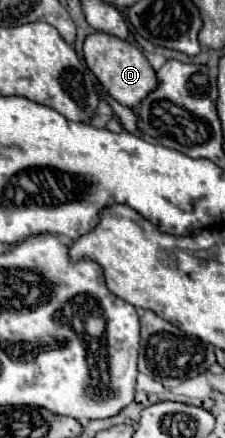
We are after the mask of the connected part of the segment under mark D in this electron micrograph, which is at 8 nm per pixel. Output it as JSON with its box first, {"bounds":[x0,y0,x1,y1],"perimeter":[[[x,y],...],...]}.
{"bounds":[84,33,158,107],"perimeter":[[[92,33],[84,41],[84,59],[90,71],[96,75],[96,79],[102,83],[104,91],[112,95],[120,105],[136,107],[148,93],[152,93],[158,87],[156,71],[148,63],[146,55],[130,45],[128,41],[122,41],[108,33]]]}

